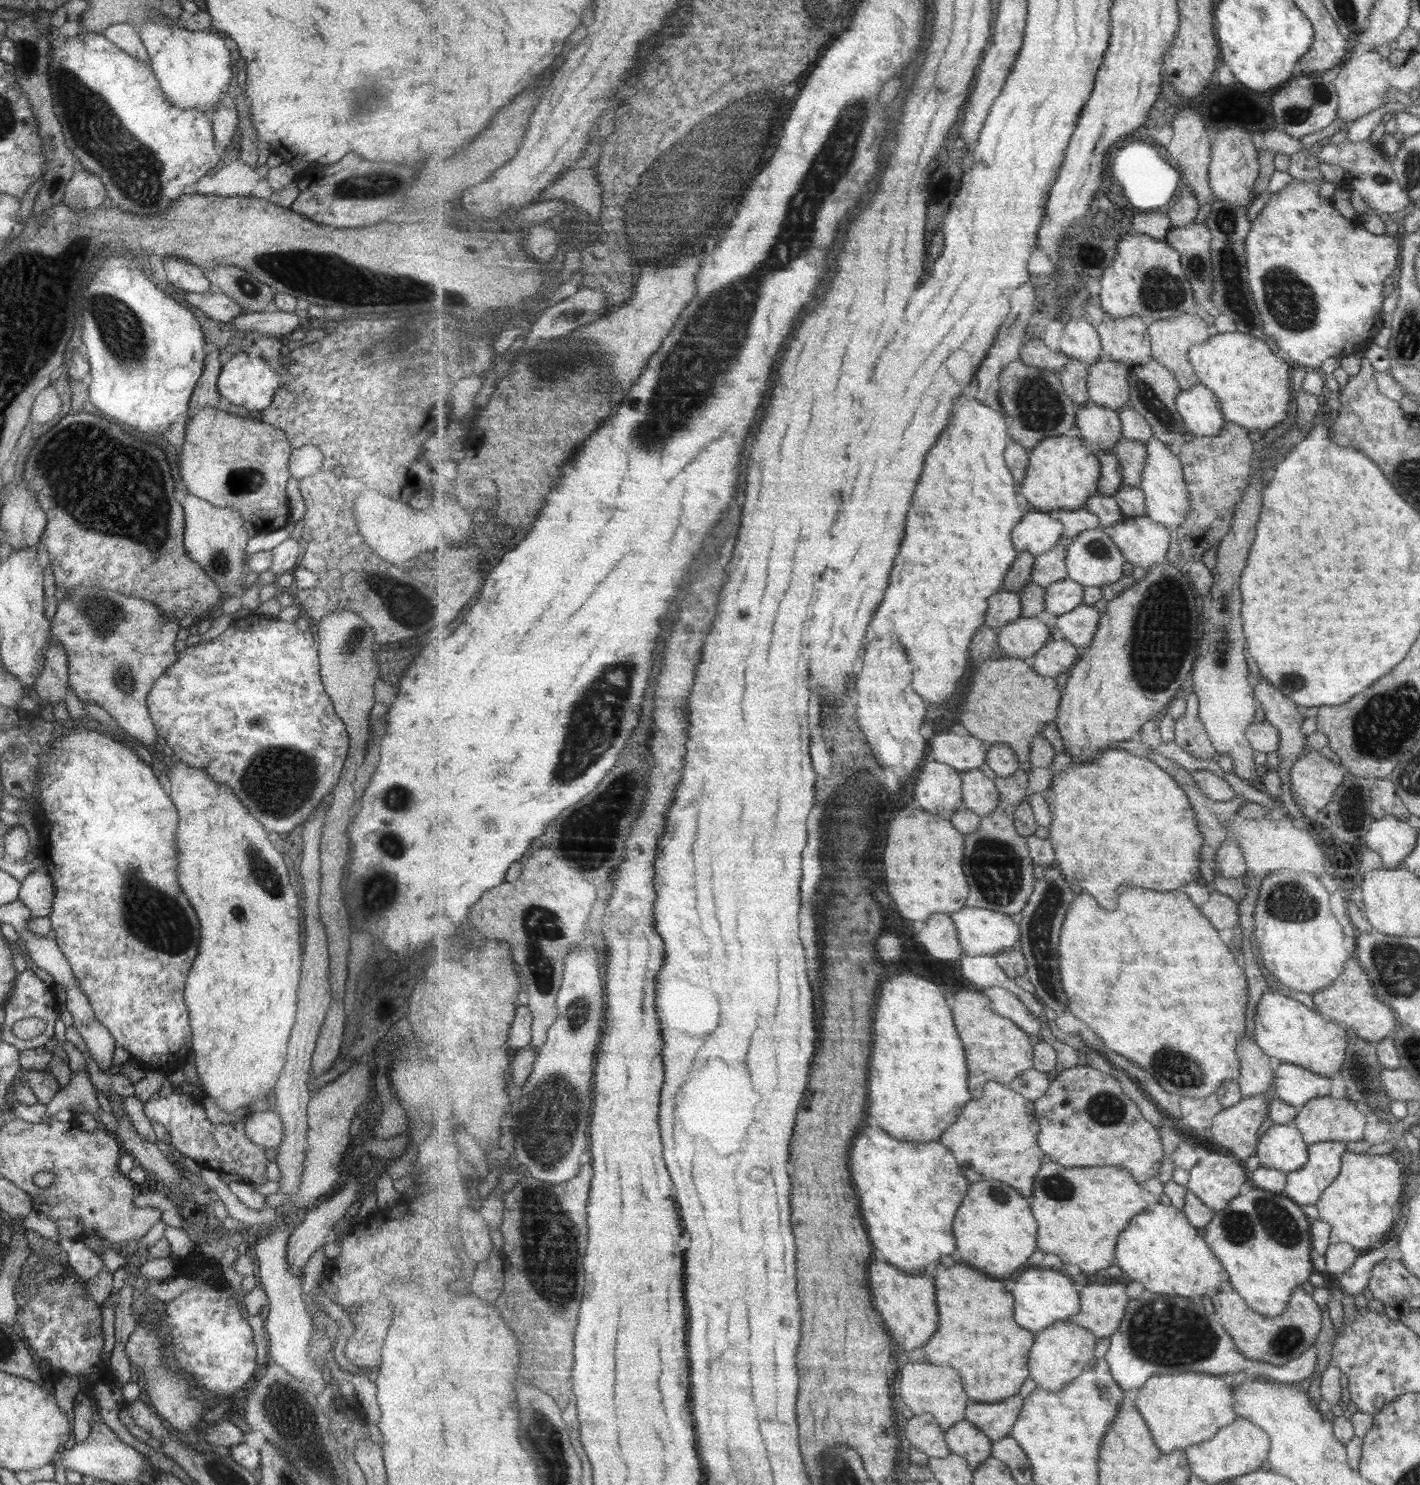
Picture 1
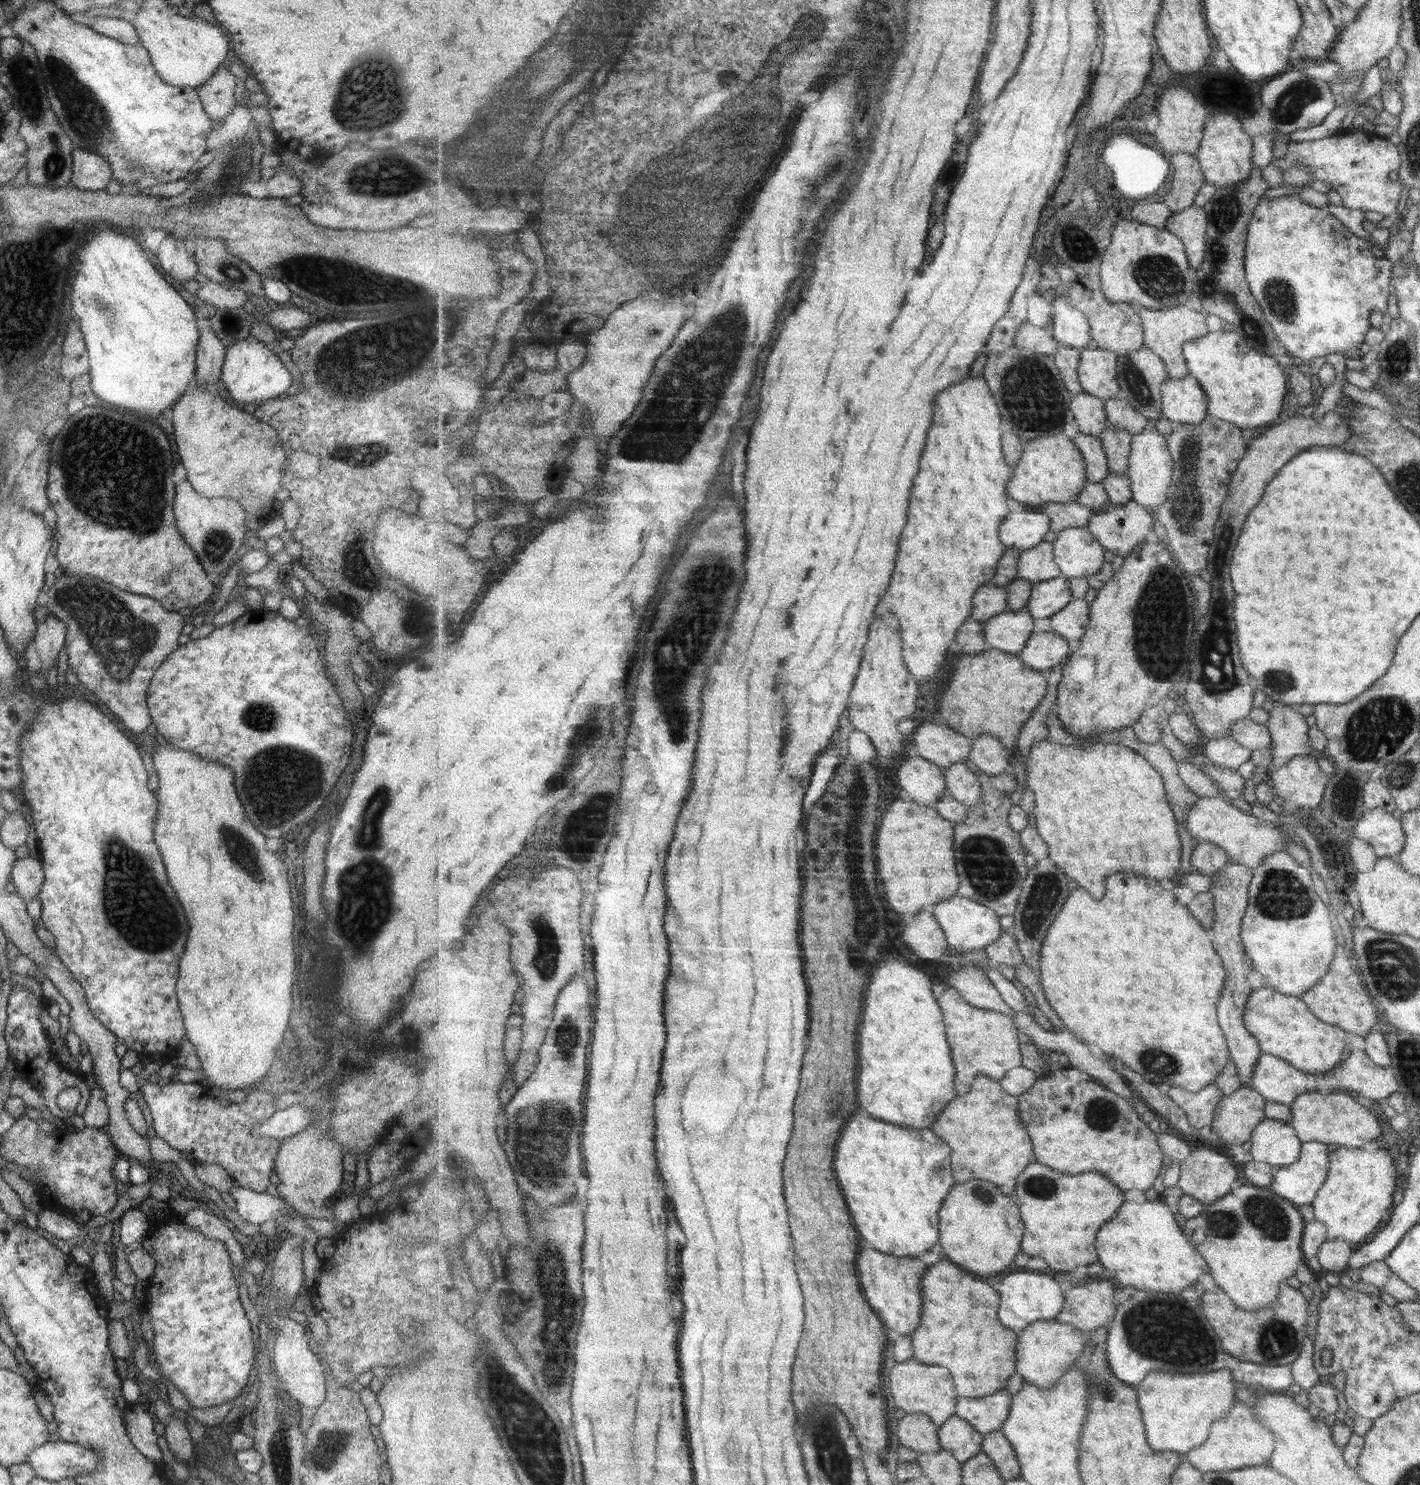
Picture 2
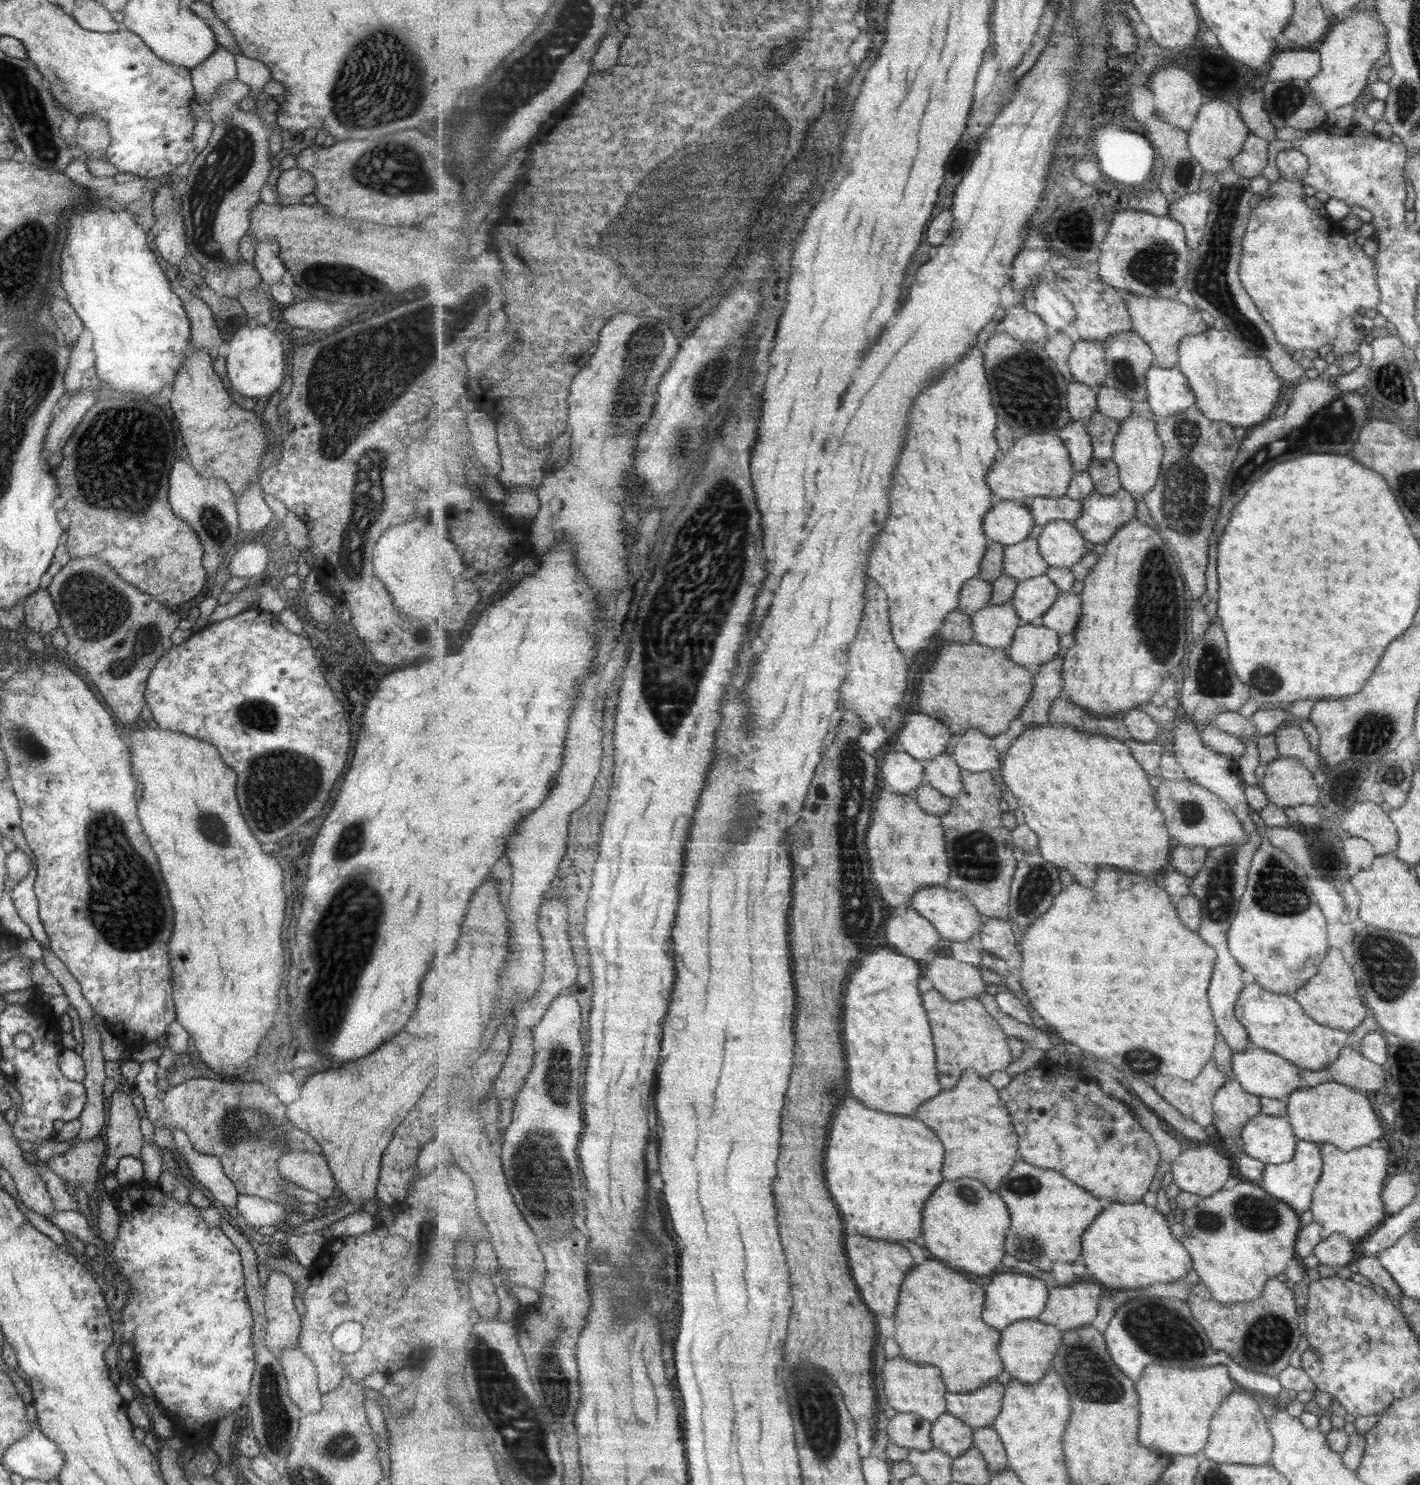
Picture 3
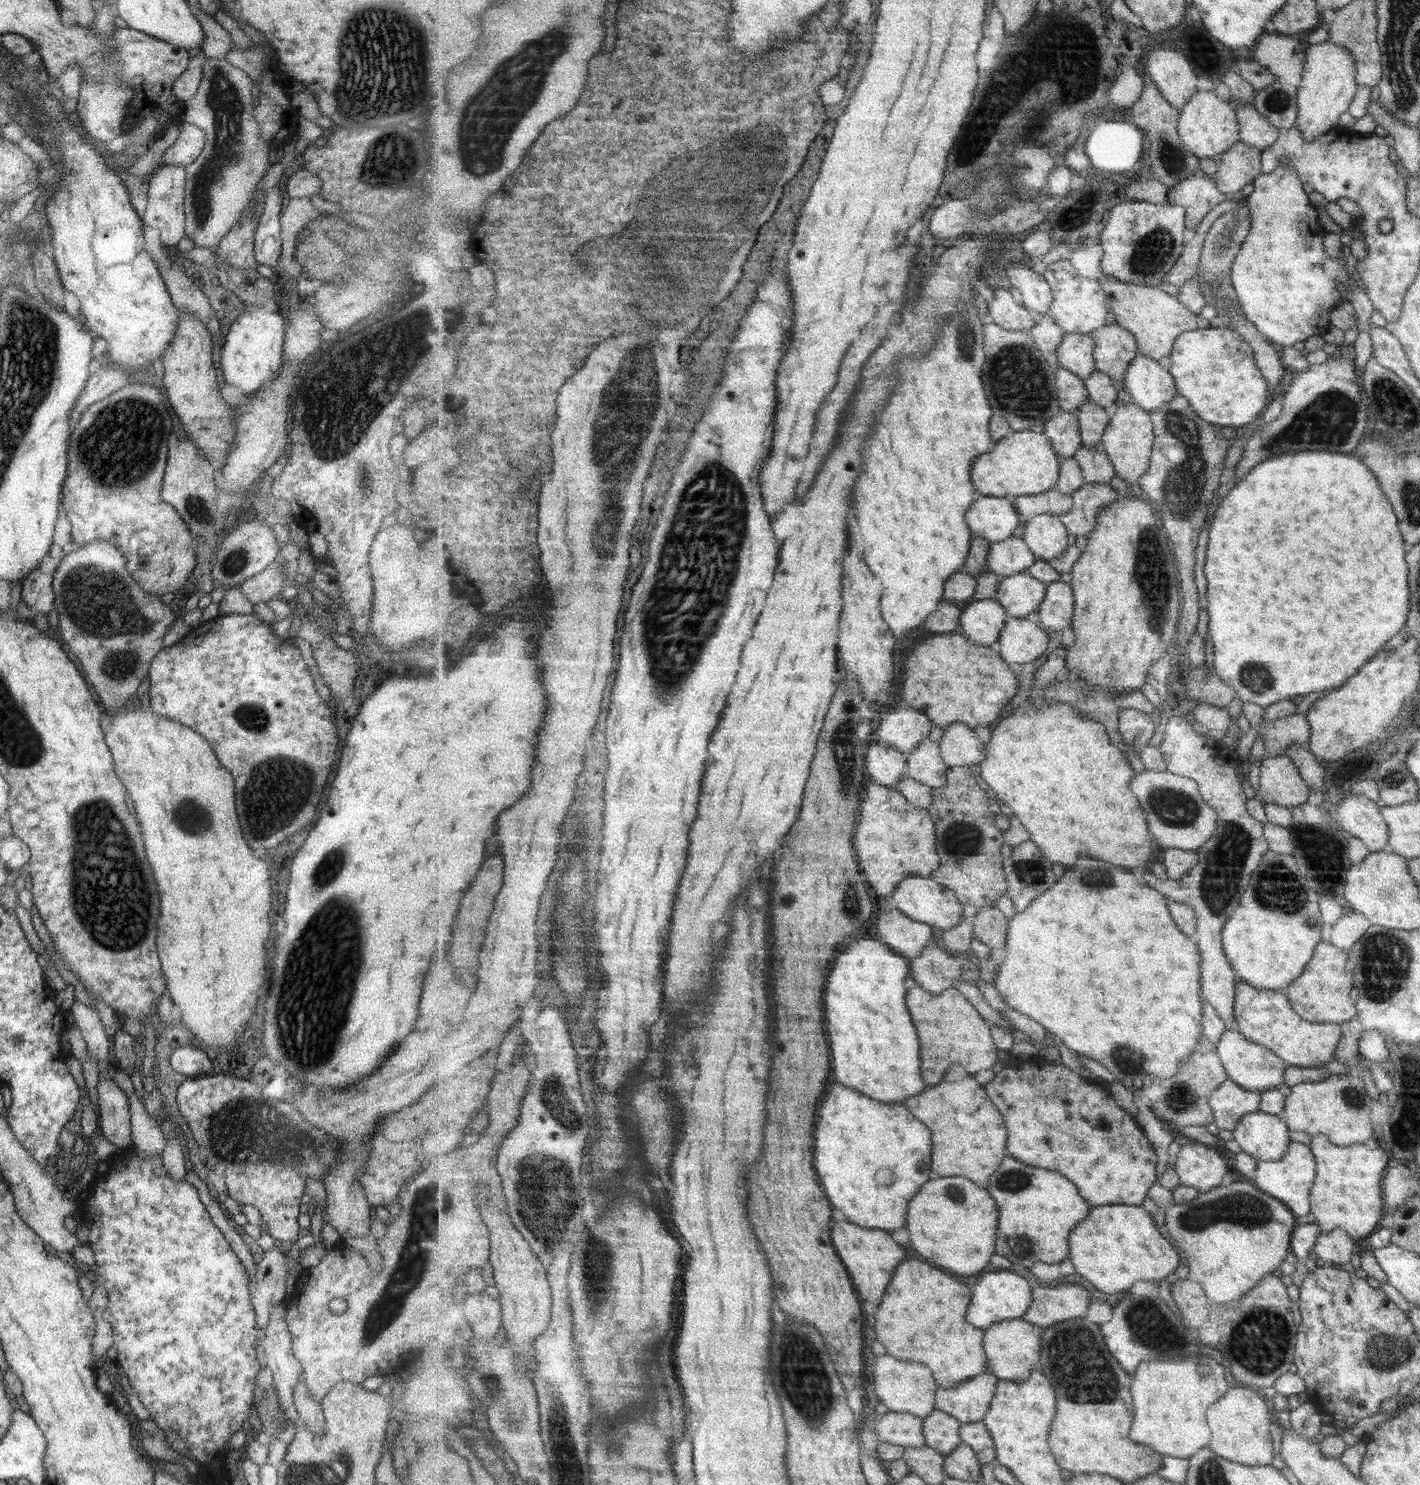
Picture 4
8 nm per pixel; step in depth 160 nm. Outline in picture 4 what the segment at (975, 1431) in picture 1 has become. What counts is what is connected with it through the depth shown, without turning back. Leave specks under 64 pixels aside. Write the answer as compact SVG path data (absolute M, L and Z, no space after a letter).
M935 1409L924 1419L924 1435L927 1444L942 1452L951 1454L961 1443L962 1422L944 1410Z

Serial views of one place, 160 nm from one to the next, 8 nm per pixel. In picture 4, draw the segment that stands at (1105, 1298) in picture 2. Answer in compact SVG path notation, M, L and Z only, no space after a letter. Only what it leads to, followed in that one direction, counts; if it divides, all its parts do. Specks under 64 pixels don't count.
M1057 1283L1033 1288L1032 1306L1023 1318L1043 1330L1064 1320L1087 1317L1091 1294L1075 1283Z

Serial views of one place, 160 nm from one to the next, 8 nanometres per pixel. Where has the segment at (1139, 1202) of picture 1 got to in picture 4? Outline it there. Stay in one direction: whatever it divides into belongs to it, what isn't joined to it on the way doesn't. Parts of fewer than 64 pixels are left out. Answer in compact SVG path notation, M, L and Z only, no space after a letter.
M1010 1154L1004 1158L987 1190L1001 1208L1001 1234L997 1254L1007 1256L1011 1263L1023 1264L1028 1270L1037 1260L1059 1263L1069 1256L1069 1234L1091 1215L1092 1204L1079 1194L1074 1182L1059 1171L1034 1167Z

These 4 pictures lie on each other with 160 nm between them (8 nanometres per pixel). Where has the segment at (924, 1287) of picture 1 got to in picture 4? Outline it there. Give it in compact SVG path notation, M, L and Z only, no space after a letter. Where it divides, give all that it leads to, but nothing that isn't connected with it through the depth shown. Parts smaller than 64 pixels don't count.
M837 1208L832 1209L832 1237L840 1257L844 1260L857 1293L863 1300L869 1300L873 1304L881 1304L887 1286L896 1274L898 1266L912 1255L909 1248L899 1245L891 1233L877 1228L865 1228L855 1226Z

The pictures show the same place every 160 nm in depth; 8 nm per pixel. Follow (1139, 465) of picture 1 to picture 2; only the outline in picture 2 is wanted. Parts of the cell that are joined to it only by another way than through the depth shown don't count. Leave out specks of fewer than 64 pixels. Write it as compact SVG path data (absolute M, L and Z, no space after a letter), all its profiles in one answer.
M1108 426L1106 432L1101 436L1104 442L1110 470L1117 474L1127 474L1129 470L1130 456L1132 456L1133 437L1128 430Z

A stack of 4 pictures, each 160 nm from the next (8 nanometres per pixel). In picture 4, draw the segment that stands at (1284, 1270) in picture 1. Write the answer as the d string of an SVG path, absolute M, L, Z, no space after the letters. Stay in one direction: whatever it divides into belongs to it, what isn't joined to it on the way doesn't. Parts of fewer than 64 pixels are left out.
M1233 1181L1229 1186L1200 1193L1191 1203L1174 1204L1165 1212L1168 1233L1189 1260L1193 1280L1200 1282L1207 1296L1216 1303L1237 1301L1251 1291L1266 1274L1279 1268L1290 1248L1291 1232L1298 1220L1288 1207L1272 1195L1265 1194L1252 1183Z

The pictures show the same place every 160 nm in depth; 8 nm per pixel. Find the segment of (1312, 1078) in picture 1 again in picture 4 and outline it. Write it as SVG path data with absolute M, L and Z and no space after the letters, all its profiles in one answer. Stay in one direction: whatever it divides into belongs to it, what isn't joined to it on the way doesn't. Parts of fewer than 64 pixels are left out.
M1231 1027L1225 1029L1225 1034L1217 1044L1217 1052L1227 1071L1227 1079L1239 1087L1244 1087L1244 1090L1260 1094L1284 1082L1285 1062L1273 1054L1268 1047L1261 1046L1260 1043L1249 1042L1238 1030Z

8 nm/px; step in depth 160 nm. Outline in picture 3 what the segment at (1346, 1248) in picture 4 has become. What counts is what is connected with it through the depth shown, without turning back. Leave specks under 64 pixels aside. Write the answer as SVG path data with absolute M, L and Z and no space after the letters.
M1332 1233L1322 1238L1312 1252L1320 1264L1338 1269L1354 1261L1353 1246L1342 1235Z

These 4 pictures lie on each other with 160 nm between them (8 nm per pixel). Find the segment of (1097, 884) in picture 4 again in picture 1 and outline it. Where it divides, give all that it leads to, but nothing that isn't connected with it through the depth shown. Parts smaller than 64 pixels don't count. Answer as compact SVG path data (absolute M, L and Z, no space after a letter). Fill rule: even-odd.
M1122 884L1119 890L1121 906L1115 912L1107 912L1097 904L1092 894L1079 890L1068 909L1060 936L1060 967L1071 1013L1105 1038L1111 1050L1127 1056L1153 1074L1177 1098L1211 1097L1223 1083L1240 1076L1240 1063L1233 1048L1245 1030L1245 976L1235 964L1233 953L1219 938L1217 927L1201 914L1200 907L1185 892L1155 892L1130 884ZM1185 1060L1201 1068L1199 1078L1197 1074L1195 1078L1189 1078L1193 1076L1191 1072L1197 1070L1185 1070Z

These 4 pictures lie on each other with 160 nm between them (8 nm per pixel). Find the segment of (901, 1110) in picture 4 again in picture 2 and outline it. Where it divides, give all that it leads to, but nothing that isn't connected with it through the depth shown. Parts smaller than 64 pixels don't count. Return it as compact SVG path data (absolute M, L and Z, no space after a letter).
M864 1110L851 1115L837 1143L834 1167L862 1248L874 1248L899 1258L919 1258L939 1244L939 1212L956 1185L951 1168L951 1146L932 1128L913 1128L875 1119Z

